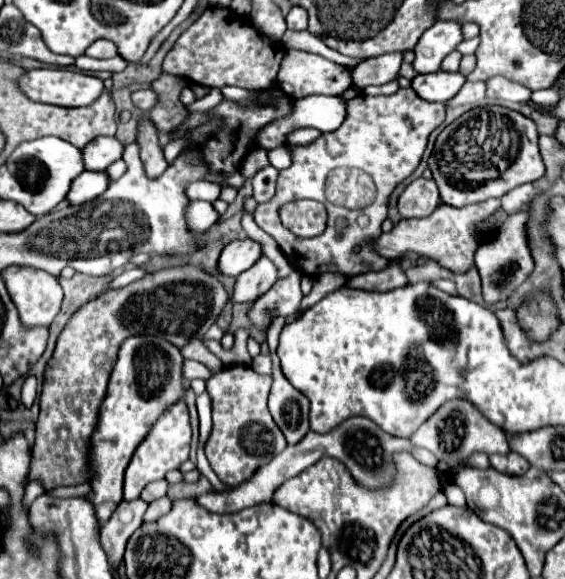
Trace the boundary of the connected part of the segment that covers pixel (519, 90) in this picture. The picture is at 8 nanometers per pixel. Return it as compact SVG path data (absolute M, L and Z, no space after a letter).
M493 77L487 83L487 97L489 99L501 99L501 101L519 101L525 103L531 95L531 91L519 83L513 83L505 77Z

